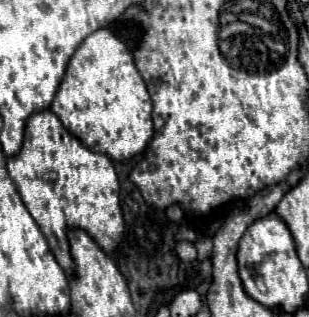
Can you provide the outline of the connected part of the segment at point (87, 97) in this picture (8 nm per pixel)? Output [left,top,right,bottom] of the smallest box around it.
[51,27,153,161]

